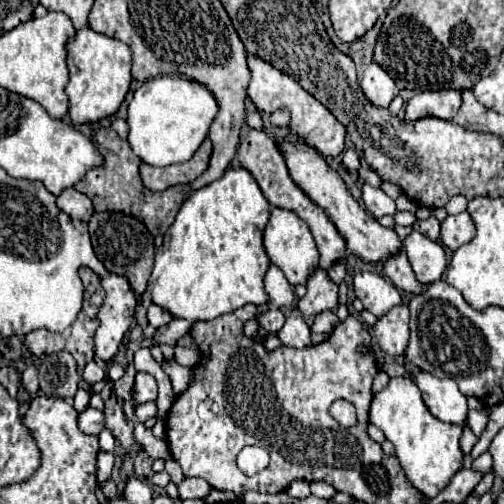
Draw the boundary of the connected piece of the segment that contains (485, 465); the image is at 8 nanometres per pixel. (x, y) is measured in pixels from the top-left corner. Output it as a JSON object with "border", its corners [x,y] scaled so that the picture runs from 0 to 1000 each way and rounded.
{"border":[[[958,897],[950,909],[942,909],[942,913],[938,913],[935,929],[938,929],[938,933],[946,933],[946,937],[966,937],[966,933],[974,929],[974,921],[978,921],[974,901],[970,901],[970,897]]]}

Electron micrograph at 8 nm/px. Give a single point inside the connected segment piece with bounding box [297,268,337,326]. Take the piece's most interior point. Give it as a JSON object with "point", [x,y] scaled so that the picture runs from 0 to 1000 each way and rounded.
{"point":[637,585]}

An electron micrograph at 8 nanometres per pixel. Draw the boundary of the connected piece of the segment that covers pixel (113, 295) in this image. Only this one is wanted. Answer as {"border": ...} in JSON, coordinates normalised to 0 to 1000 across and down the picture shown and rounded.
{"border":[[[220,540],[200,552],[200,567],[208,571],[212,591],[196,615],[188,702],[216,718],[232,702],[240,675],[268,627],[268,579],[248,548]]]}

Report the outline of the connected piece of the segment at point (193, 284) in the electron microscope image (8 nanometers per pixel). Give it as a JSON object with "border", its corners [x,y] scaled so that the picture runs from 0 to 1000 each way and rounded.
{"border":[[[454,333],[431,361],[387,377],[359,405],[347,440],[323,468],[323,488],[308,504],[308,528],[300,544],[304,603],[327,611],[347,631],[375,639],[423,635],[486,603],[526,603],[530,579],[522,571],[522,552],[538,524],[522,492],[522,456],[530,437],[534,405],[518,373],[506,365],[506,353],[486,333]]]}

